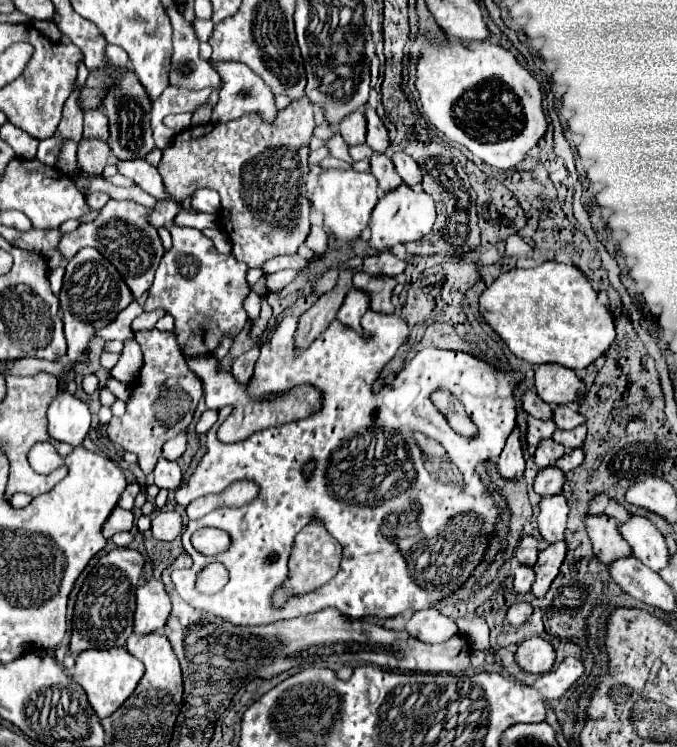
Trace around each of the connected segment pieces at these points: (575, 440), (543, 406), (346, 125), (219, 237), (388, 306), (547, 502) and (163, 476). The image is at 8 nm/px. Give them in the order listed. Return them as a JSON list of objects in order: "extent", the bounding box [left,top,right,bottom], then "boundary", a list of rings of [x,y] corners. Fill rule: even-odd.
[{"extent":[552,424,586,450],"boundary":[[[580,424],[574,430],[556,430],[554,436],[552,436],[552,440],[558,442],[558,444],[562,444],[568,450],[574,450],[574,448],[582,446],[584,436],[586,436],[586,426]]]},{"extent":[522,390,552,420],"boundary":[[[528,390],[528,392],[522,394],[522,408],[524,408],[530,416],[534,416],[534,418],[542,418],[542,420],[552,418],[552,408],[550,408],[544,400],[540,400],[538,394],[532,392],[532,390]]]},{"extent":[340,110,366,146],"boundary":[[[358,110],[350,116],[346,116],[340,124],[340,132],[342,138],[346,140],[348,146],[356,146],[356,144],[364,144],[366,142],[366,120],[364,120],[364,112]]]},{"extent":[204,228,232,254],"boundary":[[[210,228],[210,230],[204,230],[204,234],[214,242],[214,246],[218,248],[218,252],[222,252],[222,254],[230,254],[230,250],[232,250],[232,246],[230,246],[230,240],[228,240],[228,234],[224,232],[224,230],[220,230],[220,228]]]},{"extent":[353,271,396,314],"boundary":[[[363,271],[353,276],[353,286],[364,290],[370,298],[370,310],[380,314],[394,314],[396,308],[392,304],[392,290],[396,286],[396,278],[388,276],[368,276]]]},{"extent":[536,494,568,542],"boundary":[[[562,494],[556,496],[542,496],[538,504],[540,512],[536,516],[538,530],[546,542],[558,542],[564,540],[566,530],[566,516],[568,516],[568,504]]]},{"extent":[154,458,182,490],"boundary":[[[160,458],[154,468],[154,484],[160,489],[176,490],[182,484],[182,470],[176,462]]]}]

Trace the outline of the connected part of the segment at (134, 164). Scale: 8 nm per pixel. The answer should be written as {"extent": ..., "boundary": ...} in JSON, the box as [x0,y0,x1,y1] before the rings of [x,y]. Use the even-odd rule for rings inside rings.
{"extent":[114,160,170,200],"boundary":[[[114,160],[114,164],[118,166],[120,174],[128,176],[130,180],[134,180],[136,186],[140,186],[144,192],[152,194],[156,200],[170,198],[164,192],[162,178],[160,178],[158,170],[154,166],[150,166],[146,160]]]}

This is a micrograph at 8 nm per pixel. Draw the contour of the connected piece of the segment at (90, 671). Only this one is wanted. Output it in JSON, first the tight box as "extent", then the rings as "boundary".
{"extent":[72,648,144,718],"boundary":[[[110,648],[110,650],[88,650],[80,652],[76,658],[76,668],[72,678],[84,688],[94,712],[98,718],[110,716],[114,710],[122,706],[122,702],[134,692],[136,684],[144,674],[144,664],[128,654],[124,648]]]}

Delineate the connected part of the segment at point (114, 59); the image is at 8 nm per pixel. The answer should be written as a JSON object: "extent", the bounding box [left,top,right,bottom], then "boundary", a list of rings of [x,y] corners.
{"extent":[106,46,126,66],"boundary":[[[106,46],[106,60],[108,64],[116,64],[116,66],[126,66],[126,52],[120,46]]]}

